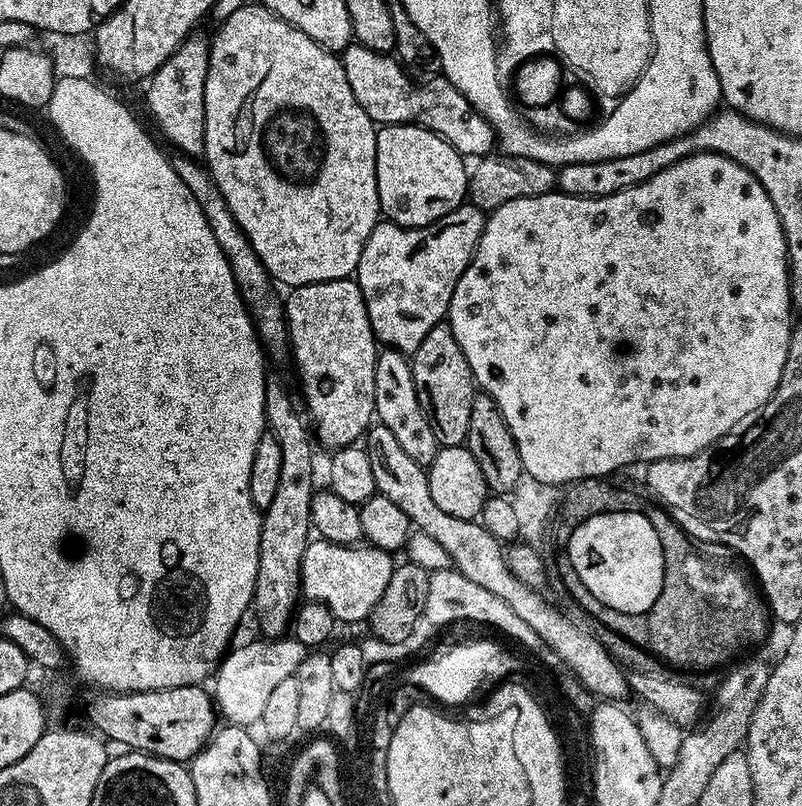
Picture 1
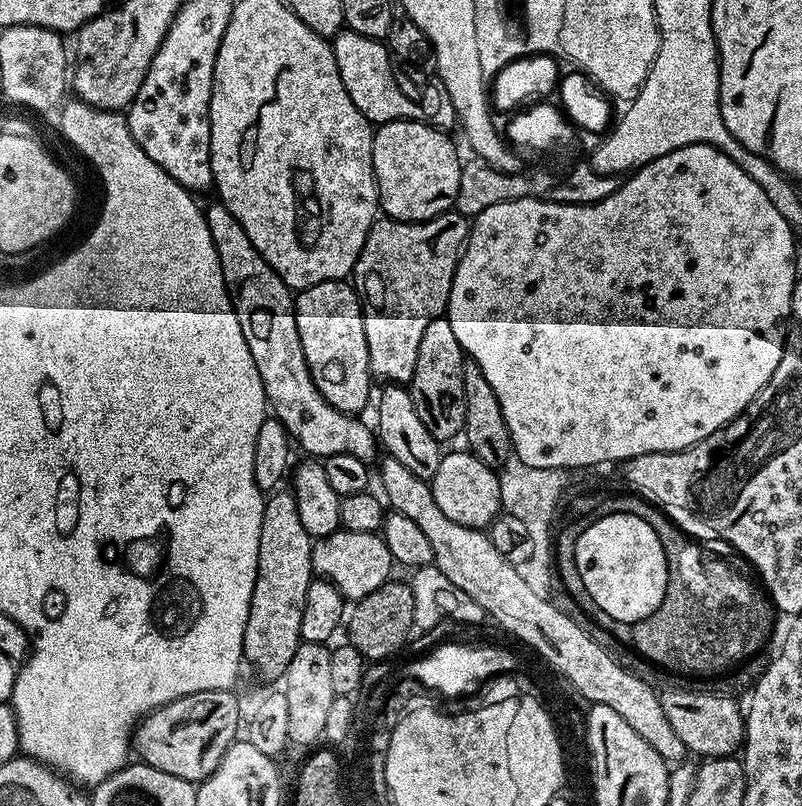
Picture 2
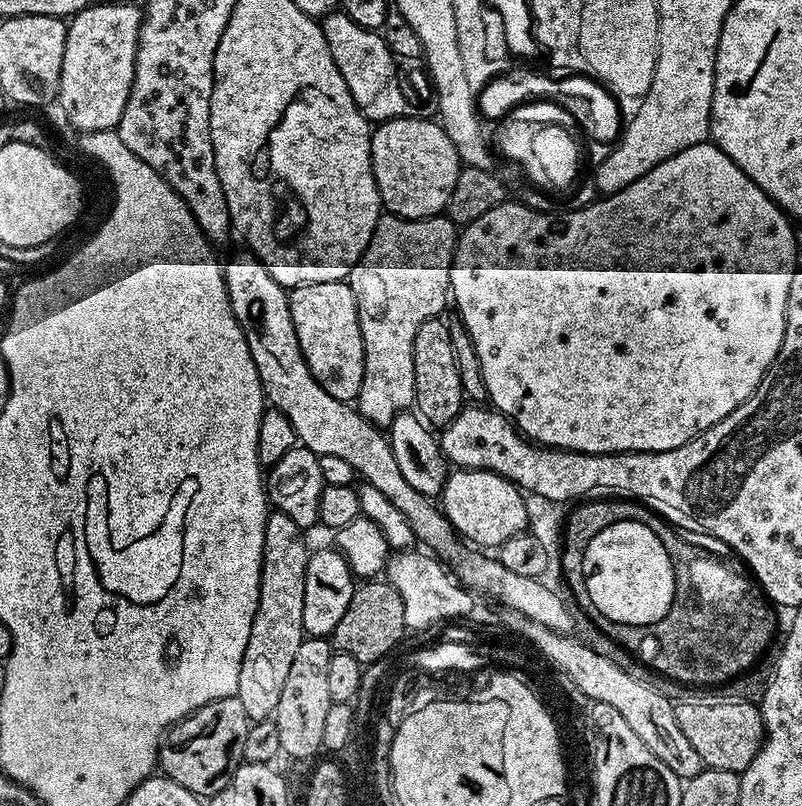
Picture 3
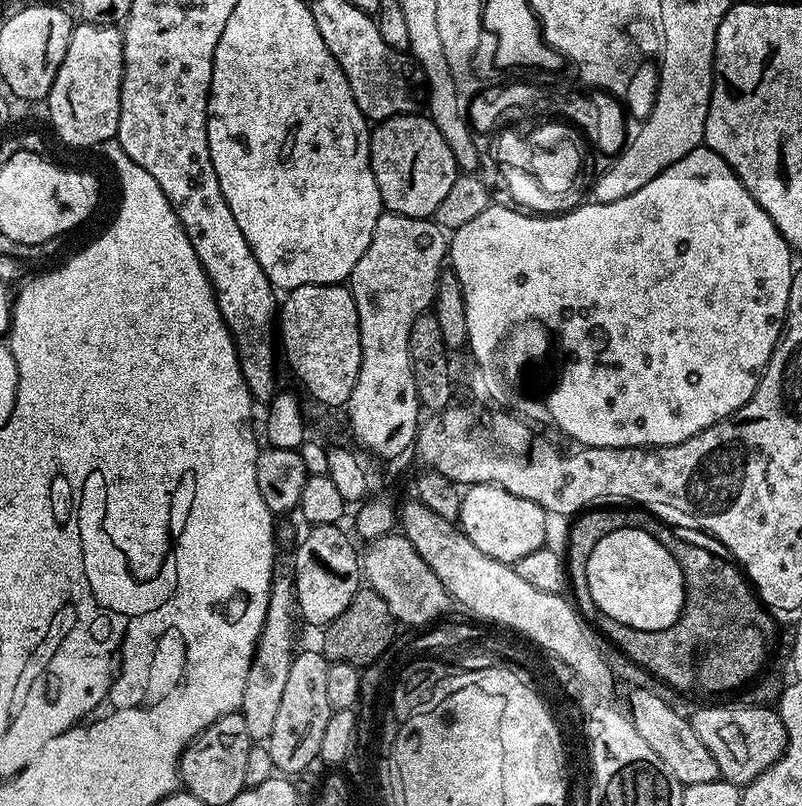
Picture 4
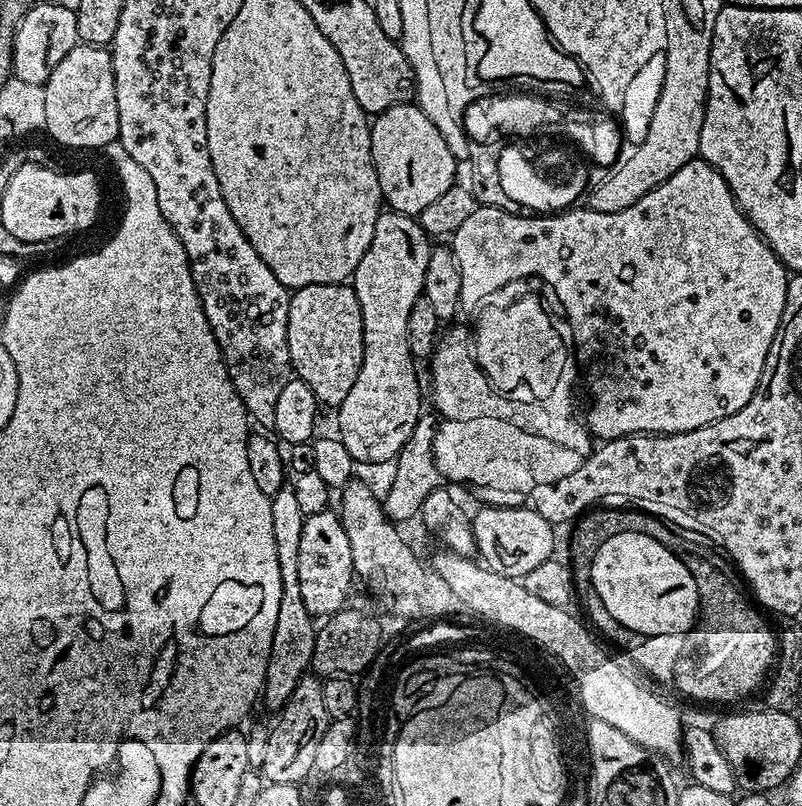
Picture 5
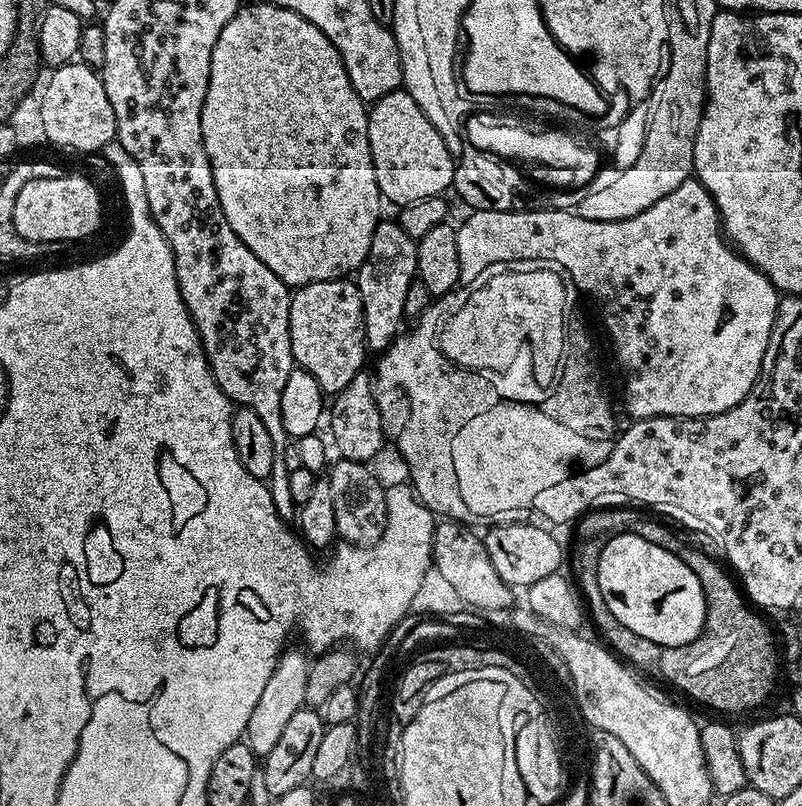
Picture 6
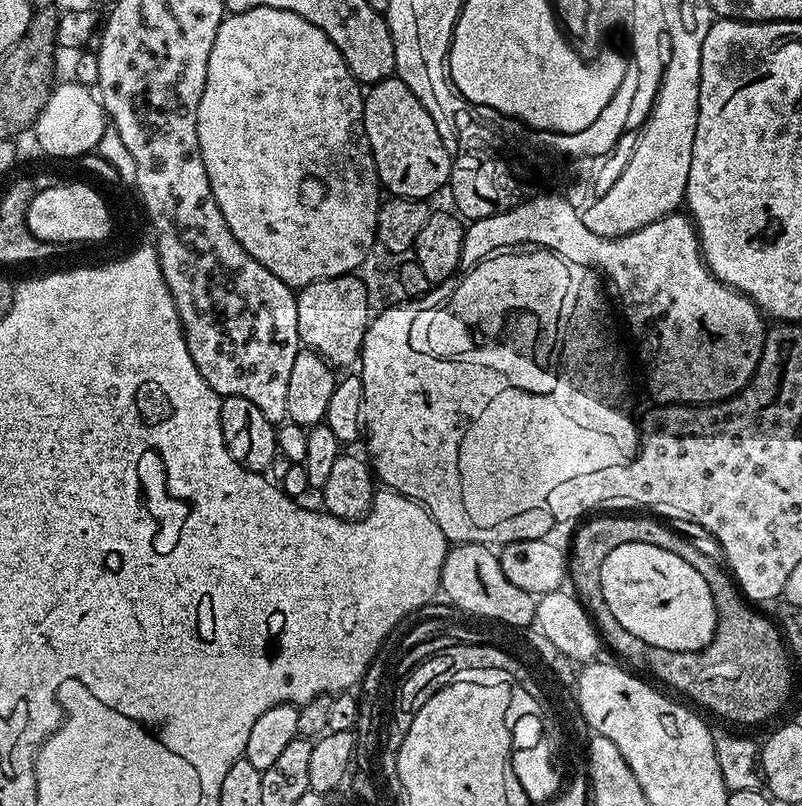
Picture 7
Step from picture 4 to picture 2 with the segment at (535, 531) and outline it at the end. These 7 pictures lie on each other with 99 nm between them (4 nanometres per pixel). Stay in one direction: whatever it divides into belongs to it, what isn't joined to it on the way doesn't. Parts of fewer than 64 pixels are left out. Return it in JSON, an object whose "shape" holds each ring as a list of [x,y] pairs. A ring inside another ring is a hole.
{"shape":[[[445,451],[441,455],[438,474],[434,474],[430,481],[434,502],[438,502],[446,518],[451,518],[462,526],[484,530],[502,512],[499,496],[500,477],[497,469],[486,466],[478,457],[472,455],[471,451],[463,451]]]}

